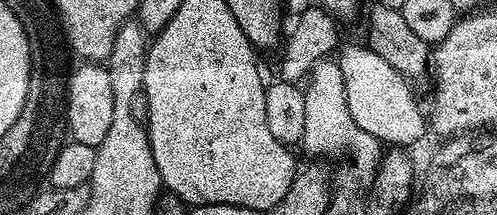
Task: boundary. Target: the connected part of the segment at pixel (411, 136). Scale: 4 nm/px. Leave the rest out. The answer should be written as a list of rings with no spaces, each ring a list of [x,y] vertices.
[[[360,42],[350,44],[342,50],[340,48],[339,54],[338,63],[344,76],[349,115],[362,131],[391,147],[409,148],[425,139],[427,117],[423,109],[421,112],[409,81],[388,60],[381,59],[369,46]]]

